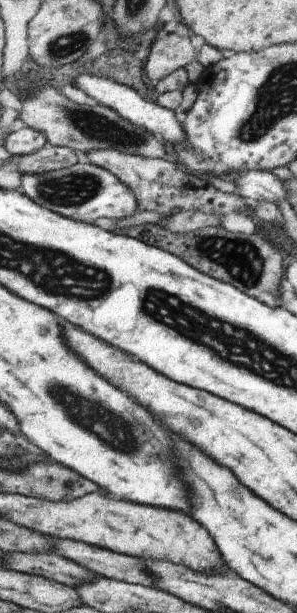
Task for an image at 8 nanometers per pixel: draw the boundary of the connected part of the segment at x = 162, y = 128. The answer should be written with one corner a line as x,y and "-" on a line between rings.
86,69
75,76
72,86
76,86
86,96
93,98
96,102
100,102
100,105
103,104
102,106
111,108
122,119
131,122
133,126
139,126
153,134
163,143
166,141
172,145
179,145
184,142
184,133
179,123
180,118
174,115
170,109
162,108
156,102
147,101
146,98
141,99
134,89
115,83
114,80
112,81
104,75
91,74

